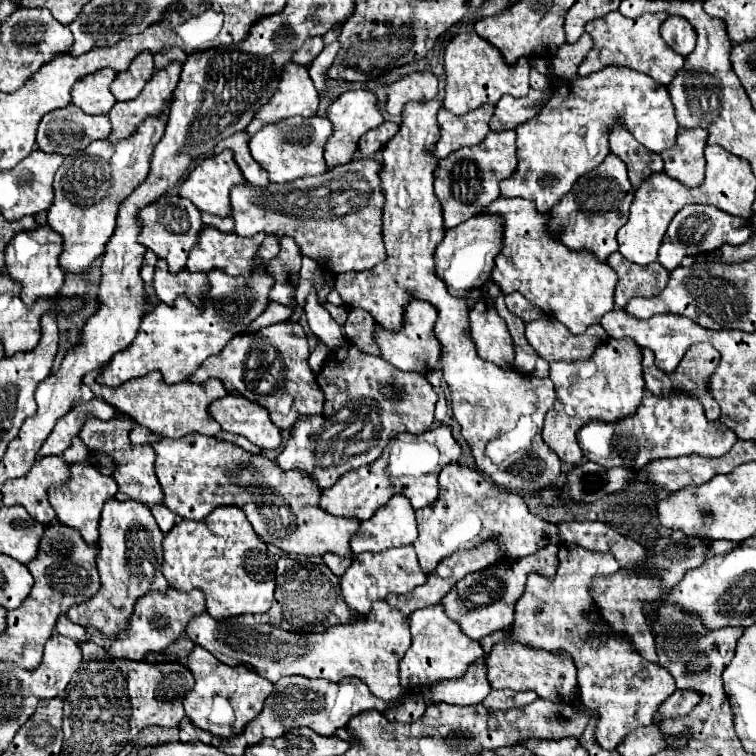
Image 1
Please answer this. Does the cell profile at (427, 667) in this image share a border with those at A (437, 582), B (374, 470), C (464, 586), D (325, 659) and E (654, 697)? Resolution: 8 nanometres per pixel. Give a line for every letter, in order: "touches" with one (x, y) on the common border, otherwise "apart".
A: touches (426, 606)
B: apart
C: touches (458, 624)
D: touches (404, 655)
E: touches (481, 647)

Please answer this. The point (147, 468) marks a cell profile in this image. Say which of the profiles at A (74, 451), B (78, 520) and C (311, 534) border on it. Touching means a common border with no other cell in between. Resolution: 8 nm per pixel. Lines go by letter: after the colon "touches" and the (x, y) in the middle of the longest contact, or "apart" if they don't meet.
A: touches (84, 443)
B: touches (116, 484)
C: touches (155, 473)

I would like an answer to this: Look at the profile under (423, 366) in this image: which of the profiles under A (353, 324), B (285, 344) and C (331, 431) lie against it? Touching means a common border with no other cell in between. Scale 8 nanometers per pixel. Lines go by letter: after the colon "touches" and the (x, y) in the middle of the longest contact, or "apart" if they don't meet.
A: touches (375, 341)
B: apart
C: touches (400, 369)

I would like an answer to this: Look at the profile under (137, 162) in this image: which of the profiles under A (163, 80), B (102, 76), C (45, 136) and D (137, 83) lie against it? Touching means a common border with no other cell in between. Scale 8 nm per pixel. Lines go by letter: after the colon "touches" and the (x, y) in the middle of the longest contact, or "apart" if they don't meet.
A: touches (137, 127)
B: apart
C: touches (85, 146)
D: apart

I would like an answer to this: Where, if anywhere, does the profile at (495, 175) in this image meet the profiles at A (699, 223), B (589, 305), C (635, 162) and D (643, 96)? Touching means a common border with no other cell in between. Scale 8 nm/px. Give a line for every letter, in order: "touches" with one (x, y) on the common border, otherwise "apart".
A: apart
B: touches (490, 203)
C: apart
D: touches (516, 164)

